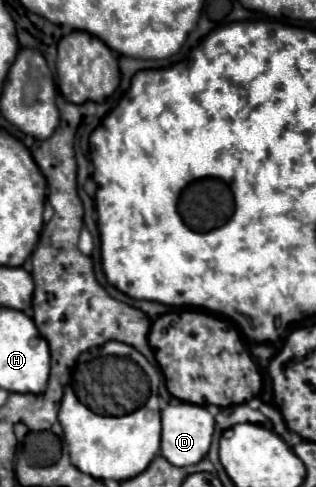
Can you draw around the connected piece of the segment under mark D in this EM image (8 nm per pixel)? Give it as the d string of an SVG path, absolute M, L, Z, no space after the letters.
M168 402L162 410L162 456L174 466L190 466L200 462L210 448L214 434L214 414L206 406L190 402Z

